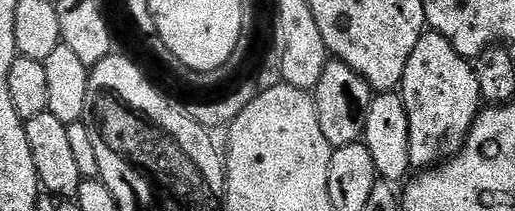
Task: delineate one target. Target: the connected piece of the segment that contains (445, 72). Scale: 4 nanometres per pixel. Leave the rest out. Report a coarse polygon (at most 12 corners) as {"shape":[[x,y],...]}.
{"shape":[[426,30],[399,91],[412,167],[457,155],[483,108],[474,65]]}

